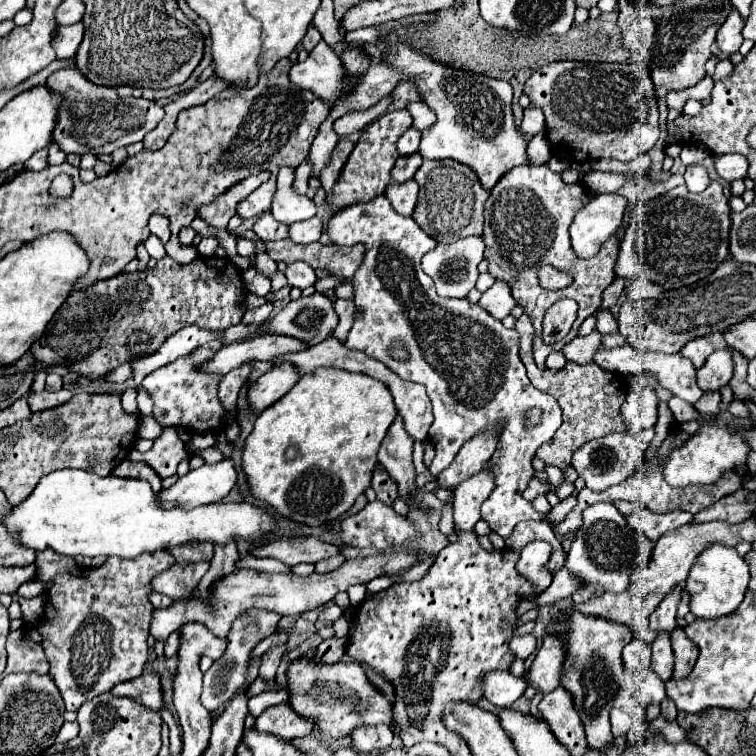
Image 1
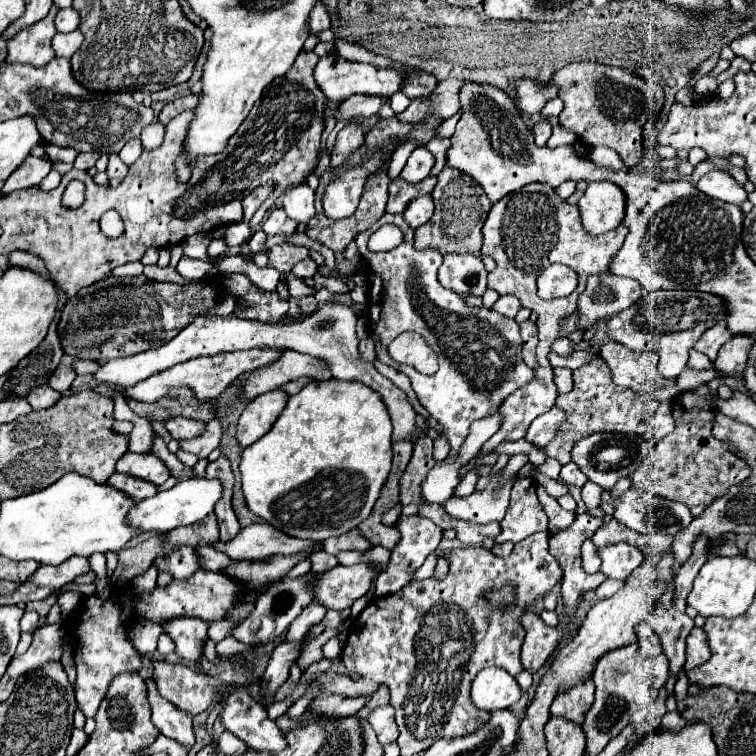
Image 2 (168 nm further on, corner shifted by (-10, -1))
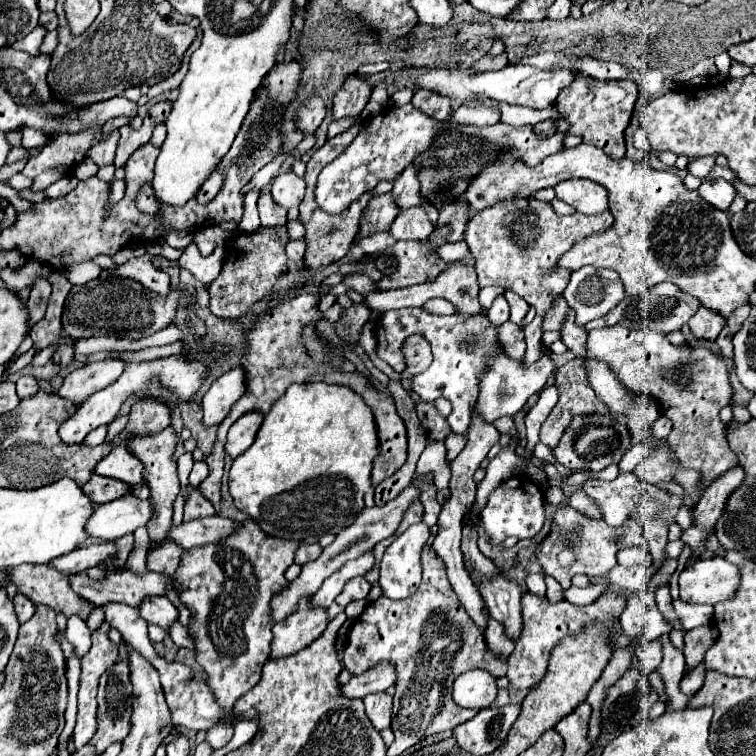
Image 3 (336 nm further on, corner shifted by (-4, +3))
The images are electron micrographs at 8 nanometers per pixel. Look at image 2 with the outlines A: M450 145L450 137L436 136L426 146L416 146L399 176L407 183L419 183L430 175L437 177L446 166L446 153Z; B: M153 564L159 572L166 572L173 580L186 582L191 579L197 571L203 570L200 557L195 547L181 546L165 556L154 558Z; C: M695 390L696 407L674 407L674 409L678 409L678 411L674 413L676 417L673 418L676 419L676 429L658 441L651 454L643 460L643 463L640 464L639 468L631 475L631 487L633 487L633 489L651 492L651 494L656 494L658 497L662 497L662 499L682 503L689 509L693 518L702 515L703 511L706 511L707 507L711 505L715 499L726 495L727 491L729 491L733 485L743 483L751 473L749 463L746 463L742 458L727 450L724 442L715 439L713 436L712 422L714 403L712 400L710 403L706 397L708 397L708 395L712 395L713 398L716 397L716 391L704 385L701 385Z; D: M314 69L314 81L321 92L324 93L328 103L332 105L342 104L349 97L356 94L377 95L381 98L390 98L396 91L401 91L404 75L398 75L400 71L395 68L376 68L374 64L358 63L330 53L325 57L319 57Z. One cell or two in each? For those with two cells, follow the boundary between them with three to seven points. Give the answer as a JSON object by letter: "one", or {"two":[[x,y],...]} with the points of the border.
{"A":{"two":[[426,146],[434,158],[430,174]]},"B":"one","C":"one","D":"one"}

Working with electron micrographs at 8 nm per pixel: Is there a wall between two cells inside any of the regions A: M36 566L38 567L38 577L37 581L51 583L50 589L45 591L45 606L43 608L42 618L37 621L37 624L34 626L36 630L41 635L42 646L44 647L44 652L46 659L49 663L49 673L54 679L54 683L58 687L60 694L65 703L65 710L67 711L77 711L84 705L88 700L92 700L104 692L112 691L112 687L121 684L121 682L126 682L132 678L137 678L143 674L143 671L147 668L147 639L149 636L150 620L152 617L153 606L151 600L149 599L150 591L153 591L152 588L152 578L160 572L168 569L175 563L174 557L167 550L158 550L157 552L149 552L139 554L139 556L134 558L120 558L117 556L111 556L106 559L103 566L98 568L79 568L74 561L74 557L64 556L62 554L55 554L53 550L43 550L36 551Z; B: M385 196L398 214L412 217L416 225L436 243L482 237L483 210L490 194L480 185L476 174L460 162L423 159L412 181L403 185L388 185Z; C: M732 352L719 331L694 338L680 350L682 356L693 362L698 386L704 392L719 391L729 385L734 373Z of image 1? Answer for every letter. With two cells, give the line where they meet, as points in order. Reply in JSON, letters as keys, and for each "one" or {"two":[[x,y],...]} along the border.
{"A":"one","B":{"two":[[413,178],[418,187],[418,196],[411,216]]},"C":{"two":[[726,347],[716,349],[697,369]]}}

